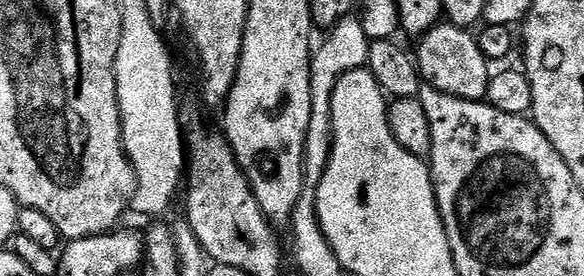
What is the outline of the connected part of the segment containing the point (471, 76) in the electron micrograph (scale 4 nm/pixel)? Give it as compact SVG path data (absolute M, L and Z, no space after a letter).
M443 21L426 31L418 43L419 48L414 48L413 58L426 86L436 87L458 99L486 100L493 71L487 68L490 67L489 60L481 53L478 38L470 30Z

